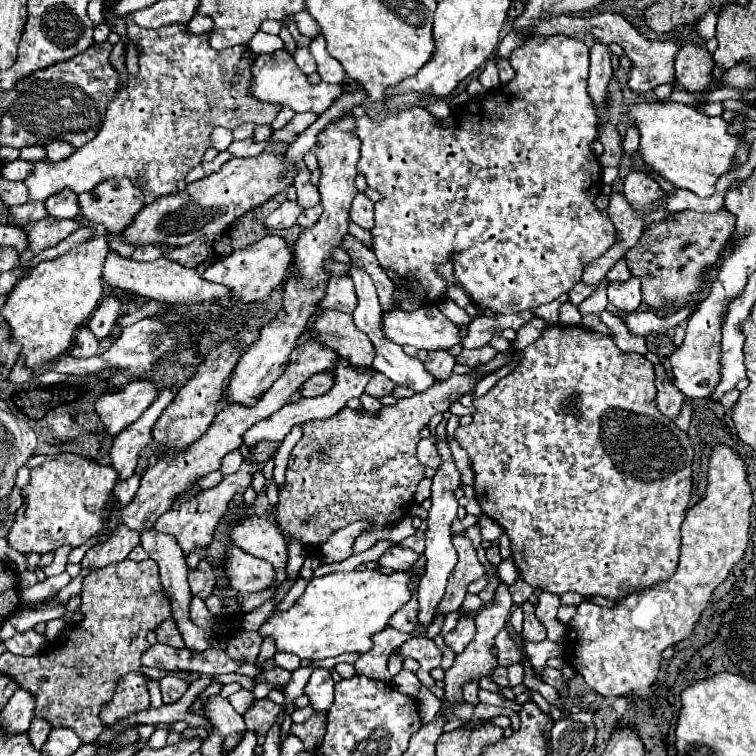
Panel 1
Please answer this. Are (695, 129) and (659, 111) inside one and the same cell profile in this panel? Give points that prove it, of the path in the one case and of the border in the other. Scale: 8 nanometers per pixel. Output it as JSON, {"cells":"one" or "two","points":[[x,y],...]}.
{"cells":"one","points":[[687,135]]}

